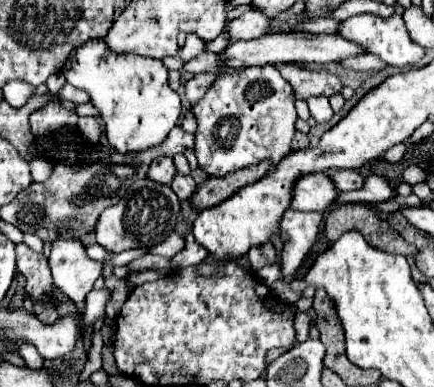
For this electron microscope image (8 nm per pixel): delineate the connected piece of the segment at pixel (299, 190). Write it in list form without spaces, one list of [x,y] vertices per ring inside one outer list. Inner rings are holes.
[[[307,173],[293,183],[291,195],[291,209],[325,211],[325,207],[335,199],[337,191],[325,173]]]

